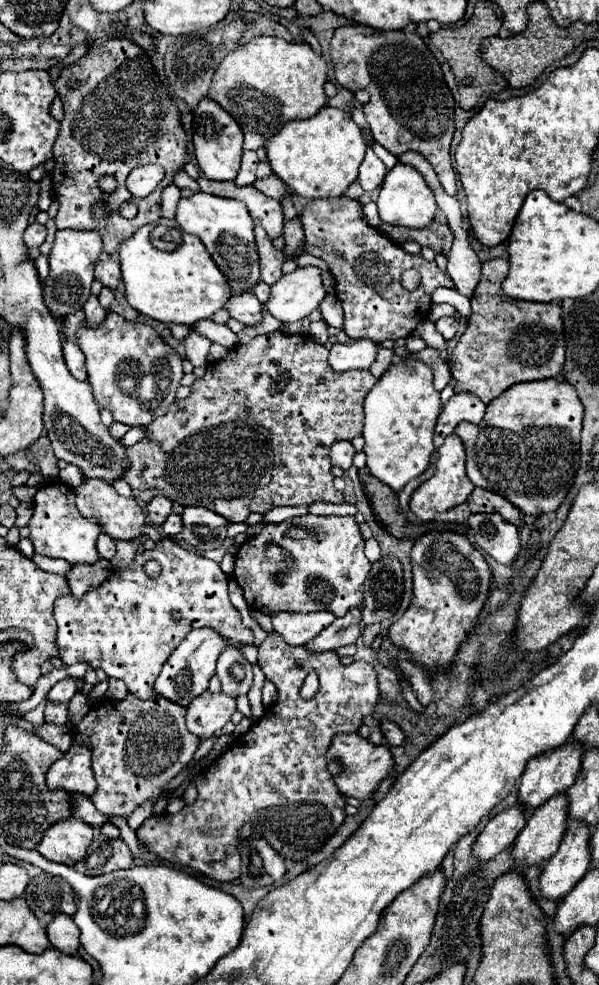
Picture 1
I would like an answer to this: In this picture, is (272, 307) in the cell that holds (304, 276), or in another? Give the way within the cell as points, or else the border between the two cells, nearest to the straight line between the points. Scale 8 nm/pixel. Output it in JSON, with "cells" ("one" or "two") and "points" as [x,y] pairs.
{"cells":"one","points":[[288,293]]}

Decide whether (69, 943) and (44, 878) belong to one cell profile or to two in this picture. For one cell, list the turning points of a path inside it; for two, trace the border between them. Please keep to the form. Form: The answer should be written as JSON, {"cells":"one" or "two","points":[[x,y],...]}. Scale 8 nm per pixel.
{"cells":"two","points":[[46,928],[46,926],[49,925],[49,923],[57,915],[65,914],[72,916]]}

